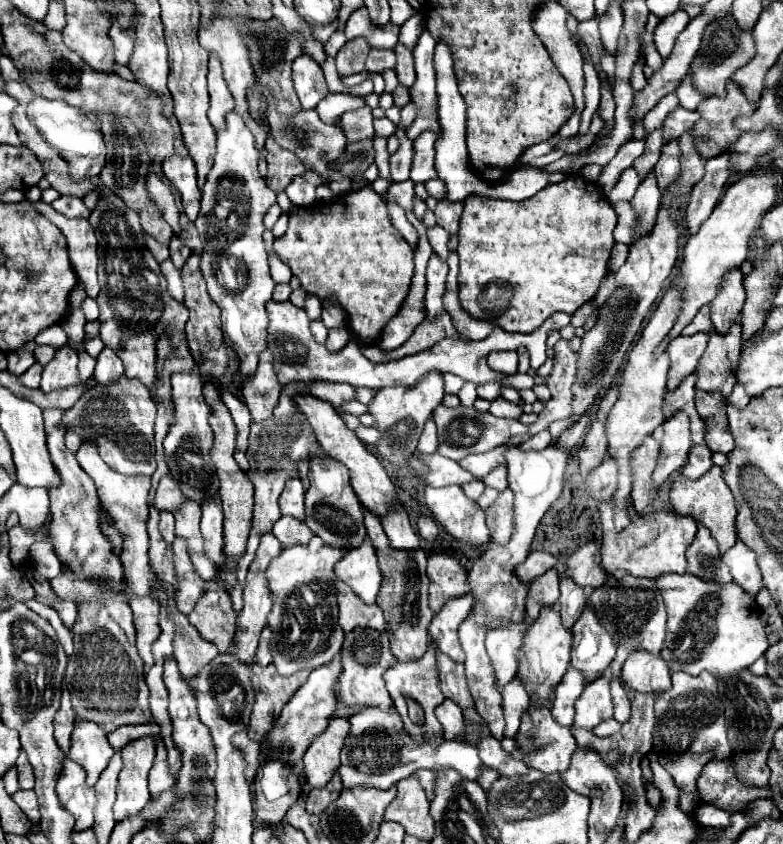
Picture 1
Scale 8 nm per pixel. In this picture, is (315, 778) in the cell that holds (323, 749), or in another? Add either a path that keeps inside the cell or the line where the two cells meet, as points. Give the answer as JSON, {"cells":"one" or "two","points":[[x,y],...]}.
{"cells":"one","points":[[322,764]]}

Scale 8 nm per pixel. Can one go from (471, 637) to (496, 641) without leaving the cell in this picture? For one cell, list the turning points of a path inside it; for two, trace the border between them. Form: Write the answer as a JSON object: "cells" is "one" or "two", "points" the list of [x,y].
{"cells":"two","points":[[487,628],[487,631],[485,633],[484,645],[486,646],[487,654],[491,659],[497,677],[497,688],[500,691],[502,691]]}

